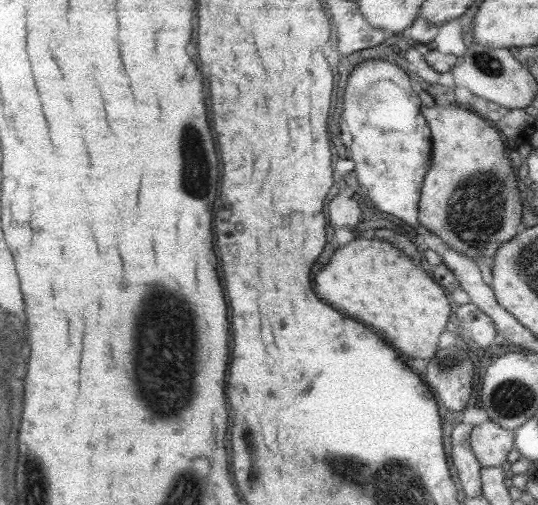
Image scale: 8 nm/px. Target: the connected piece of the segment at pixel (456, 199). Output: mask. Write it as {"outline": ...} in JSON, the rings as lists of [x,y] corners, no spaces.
{"outline":[[[423,105],[421,111],[426,118],[427,124],[431,127],[432,165],[428,170],[426,179],[424,179],[424,187],[422,187],[422,197],[420,197],[418,209],[419,223],[432,234],[444,240],[450,248],[454,248],[457,252],[466,254],[474,261],[480,256],[493,258],[496,255],[498,247],[506,243],[509,239],[512,239],[518,233],[518,228],[516,227],[521,223],[522,219],[522,203],[520,203],[520,193],[518,193],[520,189],[516,187],[518,182],[518,170],[517,166],[511,161],[510,151],[502,137],[503,135],[488,120],[480,117],[467,106],[460,105],[460,107],[458,107],[458,105],[456,105],[456,107],[440,107],[440,105],[434,105],[434,107],[426,107],[426,105]]]}

